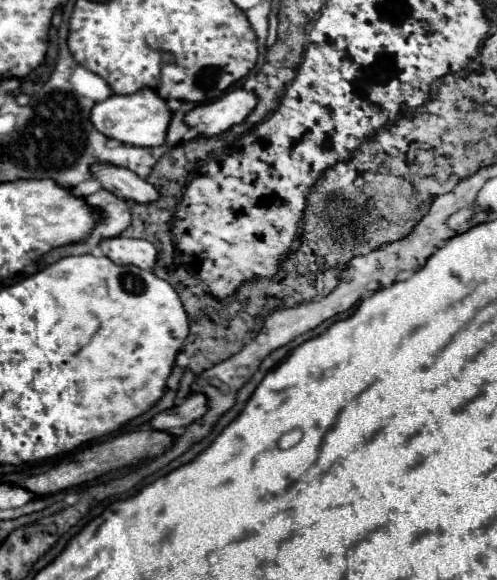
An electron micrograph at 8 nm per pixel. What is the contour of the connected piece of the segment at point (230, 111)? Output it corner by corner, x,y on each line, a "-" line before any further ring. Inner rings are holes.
232,89
214,103
194,107
184,115
188,127
198,127
198,137
216,137
236,123
242,123
256,107
258,97
246,89

